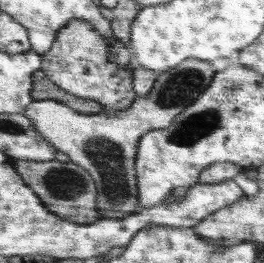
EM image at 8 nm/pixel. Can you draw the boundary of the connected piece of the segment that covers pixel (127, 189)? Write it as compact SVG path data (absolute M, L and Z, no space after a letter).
M188 58L179 66L159 73L148 96L139 96L125 110L88 114L55 100L36 100L23 110L46 141L64 152L72 162L87 169L98 187L97 207L101 218L119 219L131 215L137 207L135 156L139 142L148 132L169 128L177 116L199 98L218 74L208 61Z

